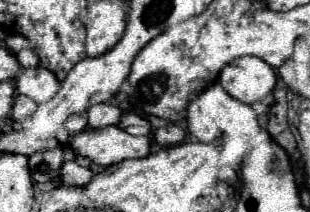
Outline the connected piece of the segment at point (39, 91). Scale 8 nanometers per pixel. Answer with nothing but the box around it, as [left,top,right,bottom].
[18,68,58,104]

